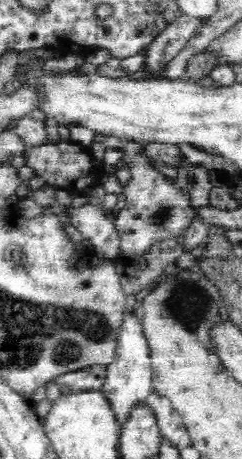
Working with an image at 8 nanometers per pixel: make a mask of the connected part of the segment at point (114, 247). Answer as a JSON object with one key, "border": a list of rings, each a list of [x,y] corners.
{"border":[[[95,205],[69,209],[71,225],[93,246],[93,255],[116,259],[120,254],[120,237],[115,221]]]}

